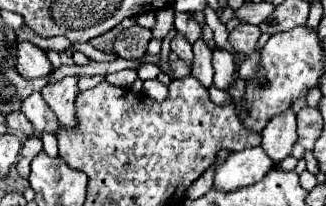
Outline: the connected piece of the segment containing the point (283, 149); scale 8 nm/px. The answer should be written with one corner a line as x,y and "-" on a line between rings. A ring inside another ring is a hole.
291,107
285,114
277,114
265,124
261,148
273,162
281,162
285,156
289,156
293,144
297,142
296,131
295,110

